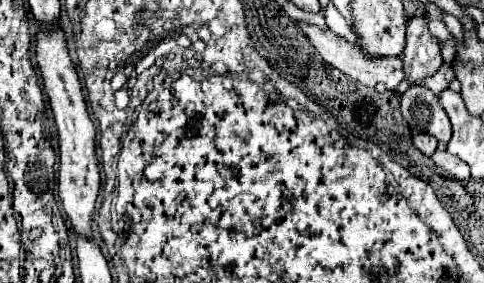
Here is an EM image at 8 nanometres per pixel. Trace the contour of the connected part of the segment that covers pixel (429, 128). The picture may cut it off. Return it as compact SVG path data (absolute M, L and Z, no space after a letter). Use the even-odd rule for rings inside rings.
M412 87L402 95L402 115L412 133L430 133L448 143L452 135L450 119L438 103L438 95L424 87Z

